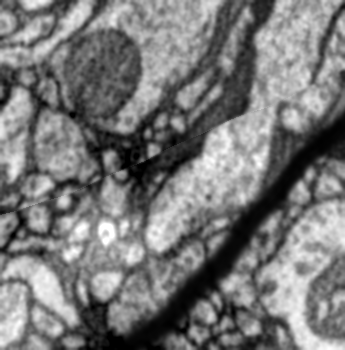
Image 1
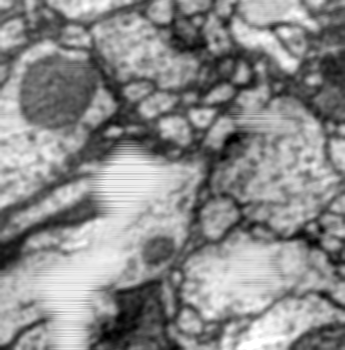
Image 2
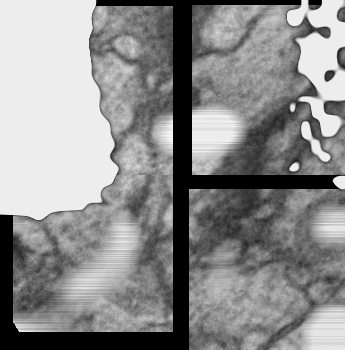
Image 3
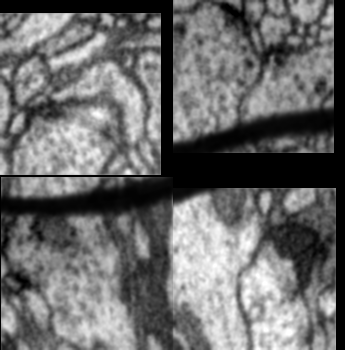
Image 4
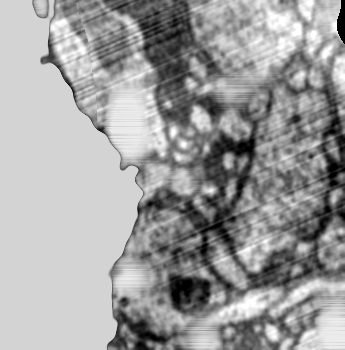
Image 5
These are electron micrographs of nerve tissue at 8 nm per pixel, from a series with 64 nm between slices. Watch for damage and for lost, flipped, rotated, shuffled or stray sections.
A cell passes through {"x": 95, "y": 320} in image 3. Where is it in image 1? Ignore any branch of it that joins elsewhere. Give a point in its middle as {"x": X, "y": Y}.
{"x": 43, "y": 323}

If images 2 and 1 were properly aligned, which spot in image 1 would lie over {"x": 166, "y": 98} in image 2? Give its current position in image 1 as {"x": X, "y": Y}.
{"x": 87, "y": 196}

